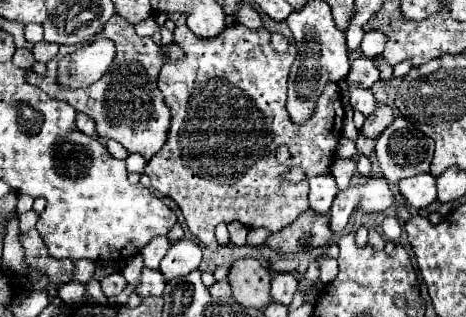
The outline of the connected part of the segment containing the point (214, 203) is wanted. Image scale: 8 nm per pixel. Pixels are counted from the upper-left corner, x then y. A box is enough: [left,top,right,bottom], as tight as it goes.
[145,24,343,252]

